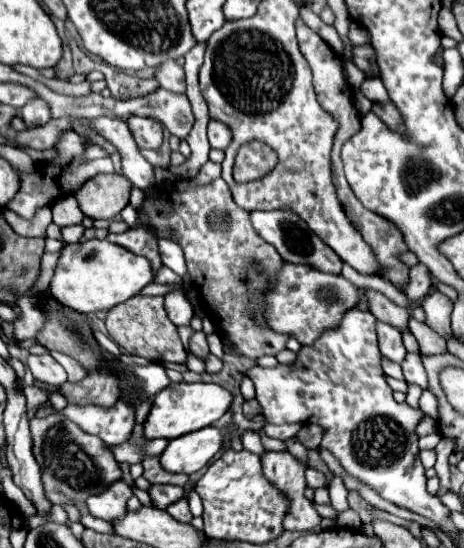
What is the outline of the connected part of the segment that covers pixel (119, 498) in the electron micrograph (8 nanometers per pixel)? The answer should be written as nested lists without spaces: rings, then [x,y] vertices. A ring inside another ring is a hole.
[[[116,481],[108,493],[98,493],[88,497],[86,505],[92,517],[104,519],[108,523],[122,519],[128,513],[126,501],[132,497],[132,487],[126,481]]]

